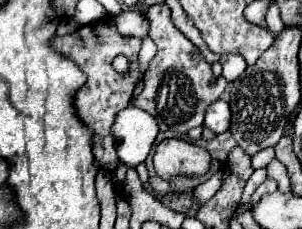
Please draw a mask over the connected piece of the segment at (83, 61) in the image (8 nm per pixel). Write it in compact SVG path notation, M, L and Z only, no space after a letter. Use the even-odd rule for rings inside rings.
M103 19L103 21L91 23L91 25L83 25L71 35L55 37L53 47L59 53L71 57L87 73L87 83L85 83L83 91L77 93L75 107L79 111L79 117L87 123L87 127L91 127L95 131L93 153L95 153L95 159L99 161L99 167L113 173L119 165L119 159L117 159L117 153L115 153L115 147L113 147L113 139L109 135L109 127L113 123L113 115L117 115L117 111L121 111L129 105L135 85L143 79L143 71L141 71L139 57L137 57L139 49L141 49L141 39L137 39L137 37L135 39L123 39L115 31L115 27L111 27L107 23L107 19ZM117 55L125 55L131 63L131 73L125 75L125 77L115 73L113 67L111 67L111 61Z

